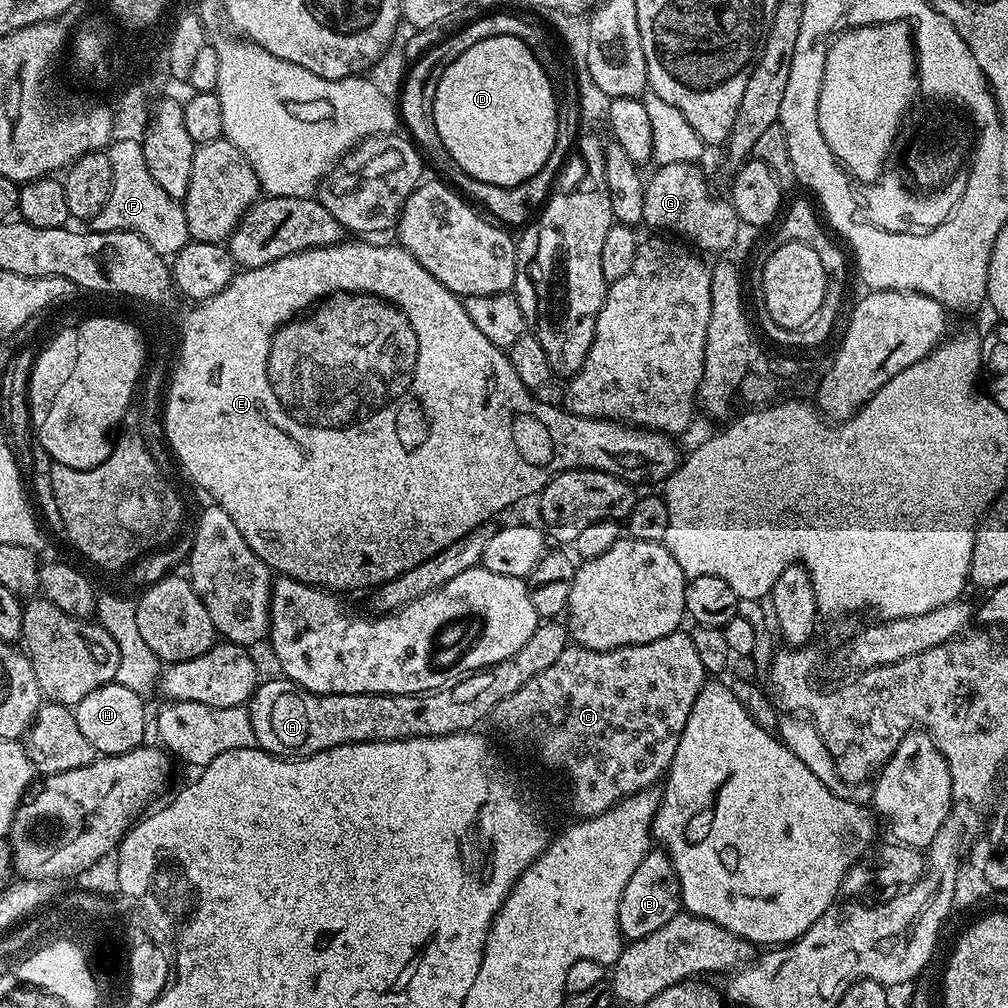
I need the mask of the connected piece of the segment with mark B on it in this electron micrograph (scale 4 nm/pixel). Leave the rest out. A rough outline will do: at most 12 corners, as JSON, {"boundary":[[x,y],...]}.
{"boundary":[[650,850],[618,906],[628,942],[662,930],[681,908],[671,858]]}

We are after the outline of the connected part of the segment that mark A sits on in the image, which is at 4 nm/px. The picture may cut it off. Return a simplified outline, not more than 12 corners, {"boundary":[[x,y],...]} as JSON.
{"boundary":[[567,623],[435,692],[330,694],[287,678],[246,709],[265,752],[467,732],[554,666]]}

